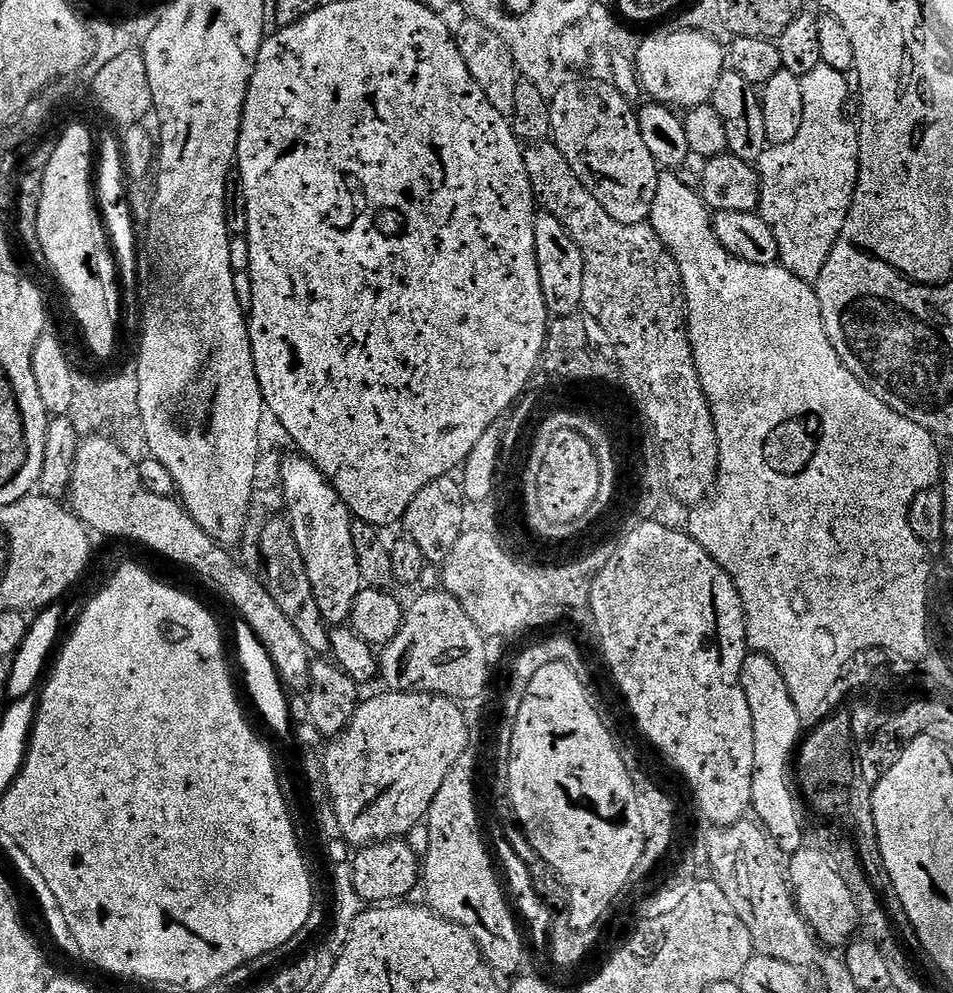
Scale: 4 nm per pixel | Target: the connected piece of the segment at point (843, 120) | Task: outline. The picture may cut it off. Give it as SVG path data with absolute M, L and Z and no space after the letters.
M817 62L808 68L800 76L802 112L799 126L791 136L773 143L776 144L773 148L772 145L765 147L758 157L758 211L774 234L779 263L795 276L799 272L812 272L816 276L820 273L834 239L838 217L845 211L856 178L858 128L853 121L852 124L848 121L848 84L850 88L849 77L830 66Z

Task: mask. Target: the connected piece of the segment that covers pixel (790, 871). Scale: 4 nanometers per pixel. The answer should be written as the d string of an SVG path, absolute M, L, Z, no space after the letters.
M801 846L791 853L789 860L792 861L786 864L786 875L804 923L812 927L813 932L825 945L843 945L849 941L854 934L852 930L858 926L856 903L850 894L850 886L842 882L841 876L826 863L822 854L818 854L818 850Z

